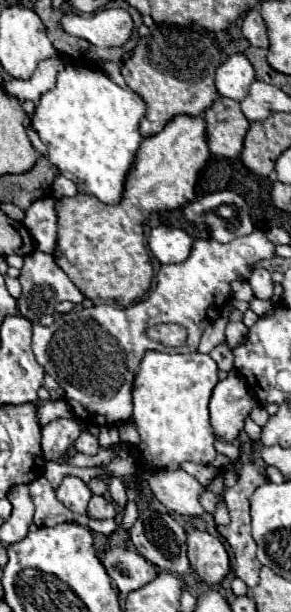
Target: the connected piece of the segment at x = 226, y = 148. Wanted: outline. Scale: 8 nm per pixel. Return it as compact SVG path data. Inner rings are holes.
M220 96L204 112L208 124L210 152L220 158L238 158L244 148L244 136L250 120L240 110L236 100Z

